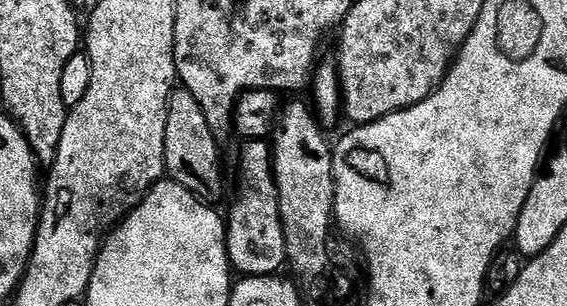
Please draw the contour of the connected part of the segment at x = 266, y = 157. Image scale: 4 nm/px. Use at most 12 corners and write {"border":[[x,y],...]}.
{"border":[[268,139],[241,148],[227,212],[234,273],[276,276],[285,235]]}

